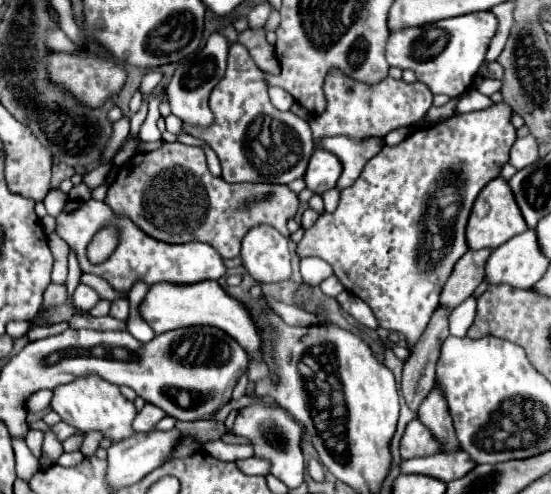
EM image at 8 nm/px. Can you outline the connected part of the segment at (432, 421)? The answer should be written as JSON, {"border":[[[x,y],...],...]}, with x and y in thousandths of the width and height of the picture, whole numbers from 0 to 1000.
{"border":[[[795,777],[780,789],[770,814],[759,826],[759,850],[806,899],[806,915],[831,911],[831,891],[820,862],[820,842],[813,838],[809,806],[802,802]]]}

